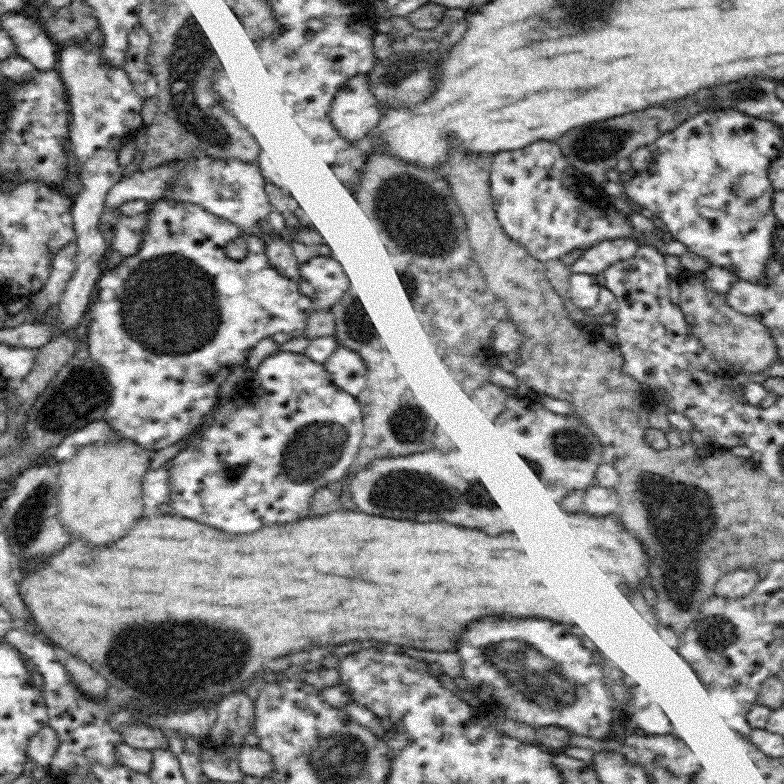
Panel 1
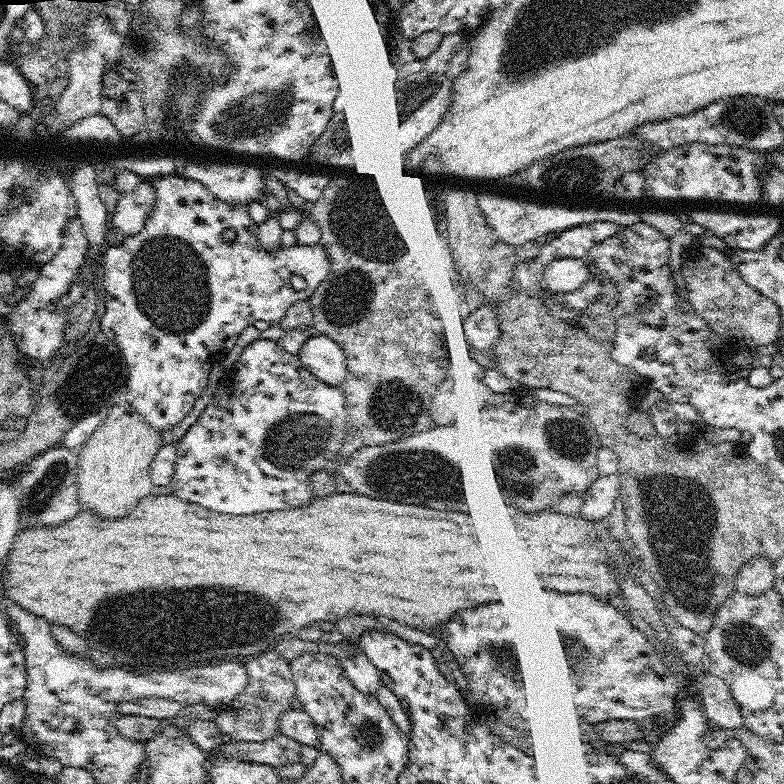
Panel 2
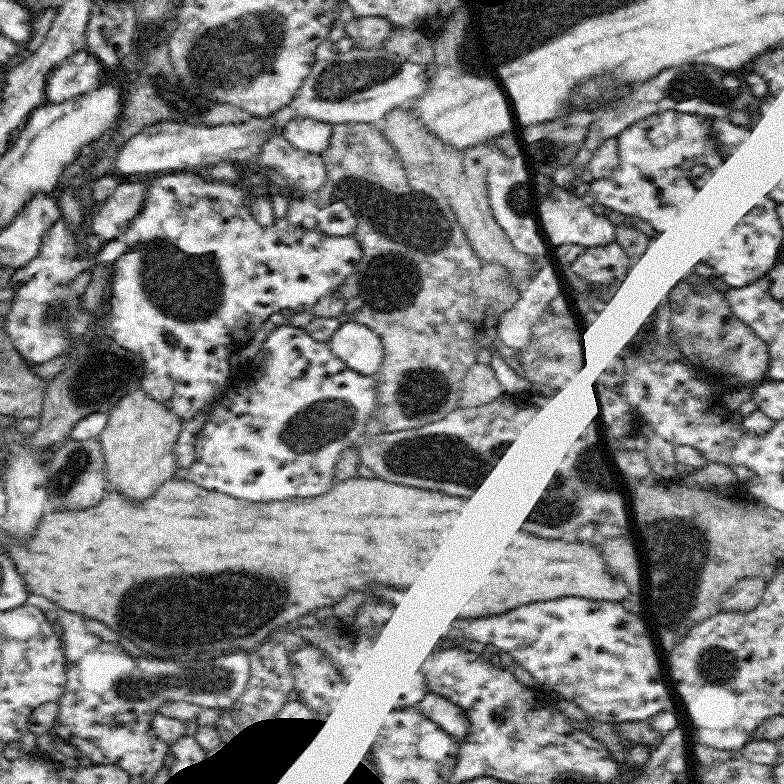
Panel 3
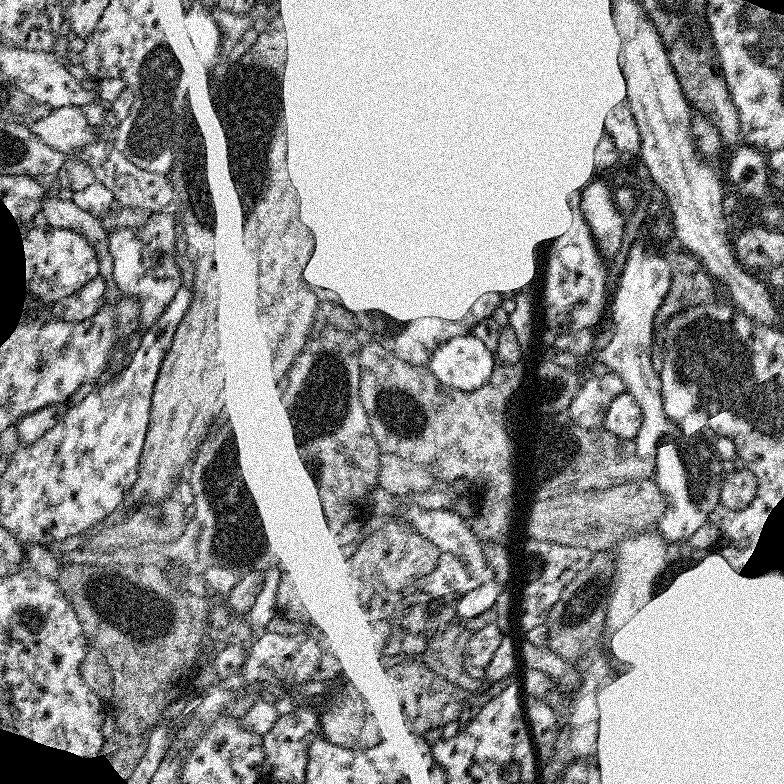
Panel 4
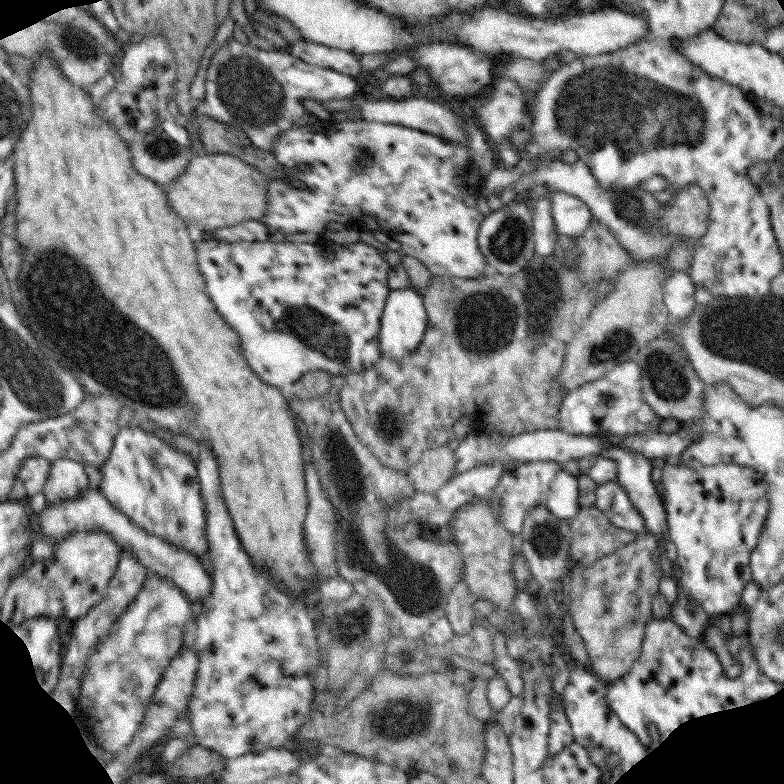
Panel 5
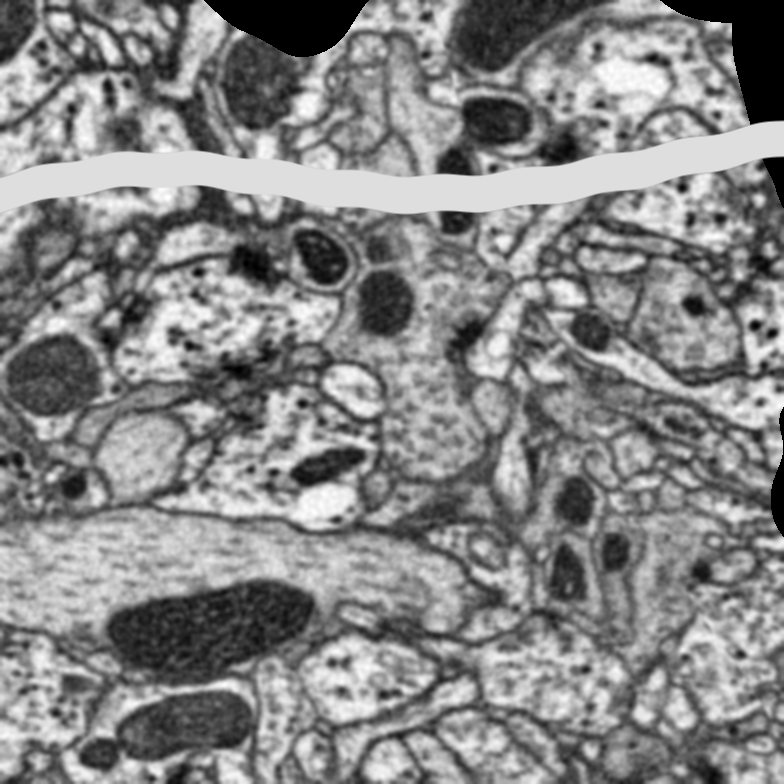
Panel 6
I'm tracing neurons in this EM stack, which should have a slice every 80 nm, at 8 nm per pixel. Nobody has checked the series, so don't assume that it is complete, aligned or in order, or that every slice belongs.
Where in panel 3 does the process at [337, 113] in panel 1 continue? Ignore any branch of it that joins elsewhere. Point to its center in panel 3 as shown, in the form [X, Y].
[307, 134]

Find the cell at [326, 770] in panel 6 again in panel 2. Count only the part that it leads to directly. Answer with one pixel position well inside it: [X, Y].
[297, 725]

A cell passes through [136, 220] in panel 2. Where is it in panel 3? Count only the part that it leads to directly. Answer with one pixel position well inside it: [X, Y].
[113, 218]

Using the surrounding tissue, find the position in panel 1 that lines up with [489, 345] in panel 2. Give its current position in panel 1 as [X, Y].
[517, 351]

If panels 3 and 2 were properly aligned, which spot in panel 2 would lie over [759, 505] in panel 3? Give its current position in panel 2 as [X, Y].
[759, 468]

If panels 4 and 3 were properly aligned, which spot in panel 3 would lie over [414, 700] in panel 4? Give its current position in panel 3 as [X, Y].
[699, 321]

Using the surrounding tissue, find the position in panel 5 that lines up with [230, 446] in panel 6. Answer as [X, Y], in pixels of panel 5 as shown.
[284, 249]

